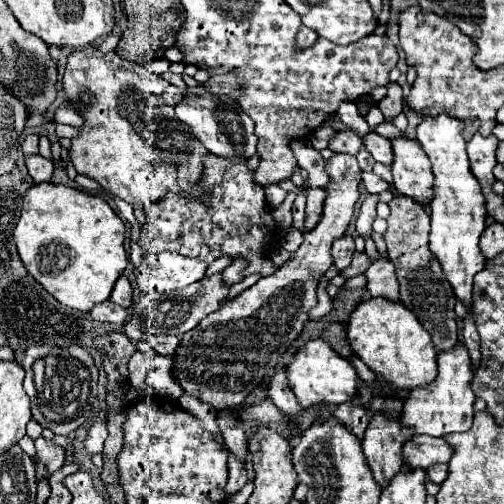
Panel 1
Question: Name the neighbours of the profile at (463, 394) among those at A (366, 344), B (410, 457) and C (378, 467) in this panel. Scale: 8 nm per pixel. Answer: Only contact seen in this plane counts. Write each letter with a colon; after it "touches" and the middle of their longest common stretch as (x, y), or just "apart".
A: touches (432, 380)
B: touches (429, 435)
C: touches (406, 427)

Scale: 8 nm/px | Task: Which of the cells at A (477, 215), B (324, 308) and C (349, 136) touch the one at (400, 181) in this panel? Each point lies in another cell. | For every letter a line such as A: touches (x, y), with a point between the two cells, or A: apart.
A: touches (431, 168)
B: apart
C: apart

